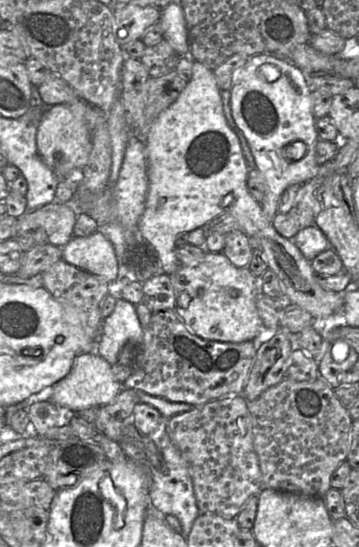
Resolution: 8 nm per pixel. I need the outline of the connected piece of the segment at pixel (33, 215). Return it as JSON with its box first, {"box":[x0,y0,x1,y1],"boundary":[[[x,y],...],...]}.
{"box":[17,201,78,248],"boundary":[[[57,201],[27,211],[17,218],[17,235],[42,228],[49,244],[62,248],[73,237],[78,212],[74,205]]]}

